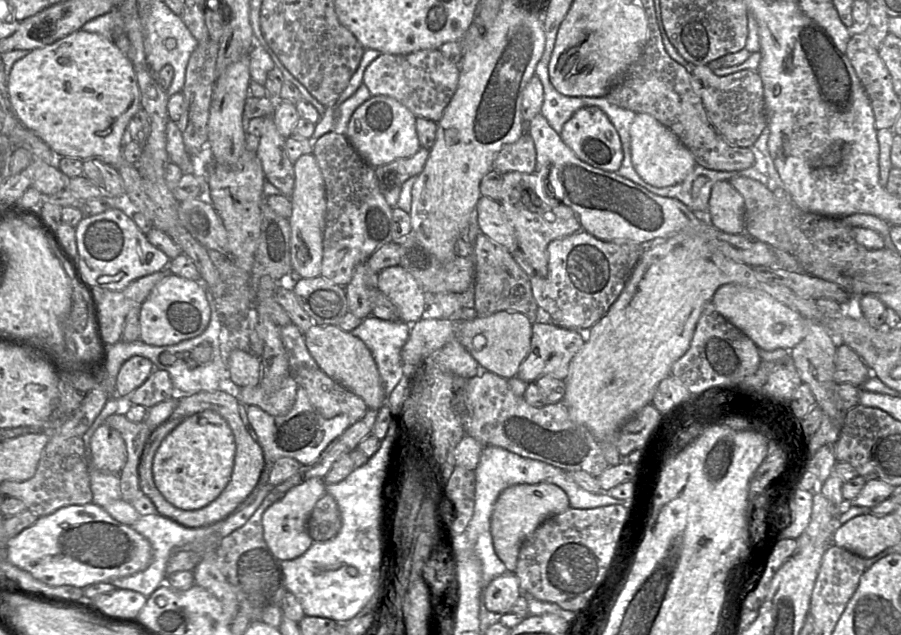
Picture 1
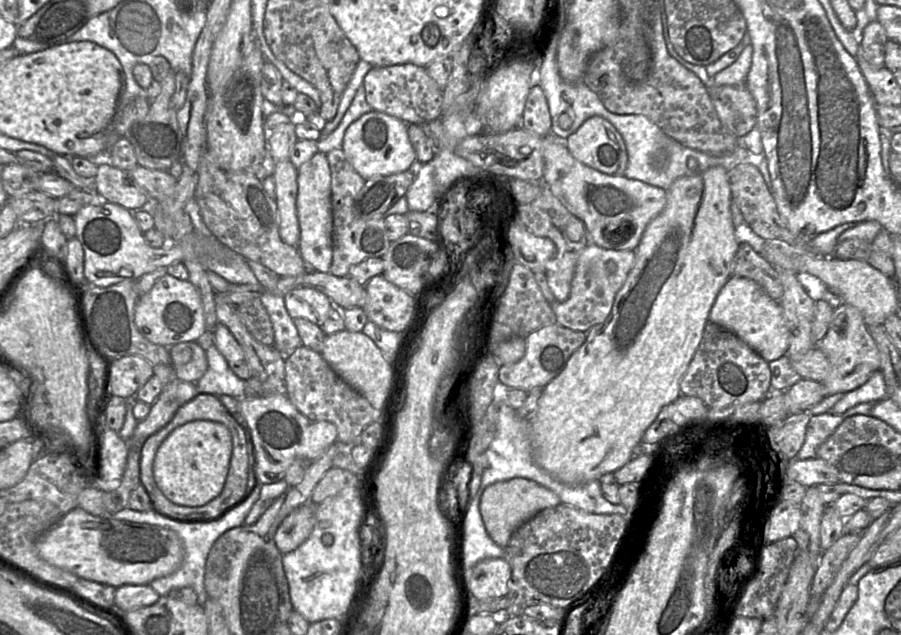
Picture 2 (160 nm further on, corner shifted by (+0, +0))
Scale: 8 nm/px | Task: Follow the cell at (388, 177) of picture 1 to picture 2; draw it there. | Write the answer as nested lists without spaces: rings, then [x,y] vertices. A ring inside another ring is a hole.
[[[411,170],[367,179],[353,204],[355,216],[361,220],[385,217],[386,211],[405,196],[414,179]]]

